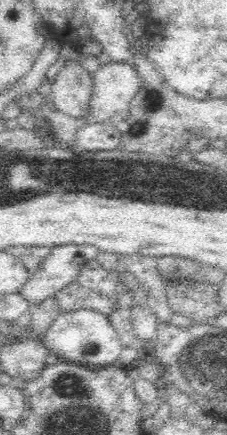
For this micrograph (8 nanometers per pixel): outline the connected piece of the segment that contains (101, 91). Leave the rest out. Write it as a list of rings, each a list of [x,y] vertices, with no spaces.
[[[116,61],[101,66],[96,72],[93,72],[92,78],[92,96],[90,104],[86,110],[86,116],[82,118],[84,124],[109,122],[119,114],[127,110],[130,100],[138,94],[142,88],[142,79],[140,73],[132,63],[127,61]]]

